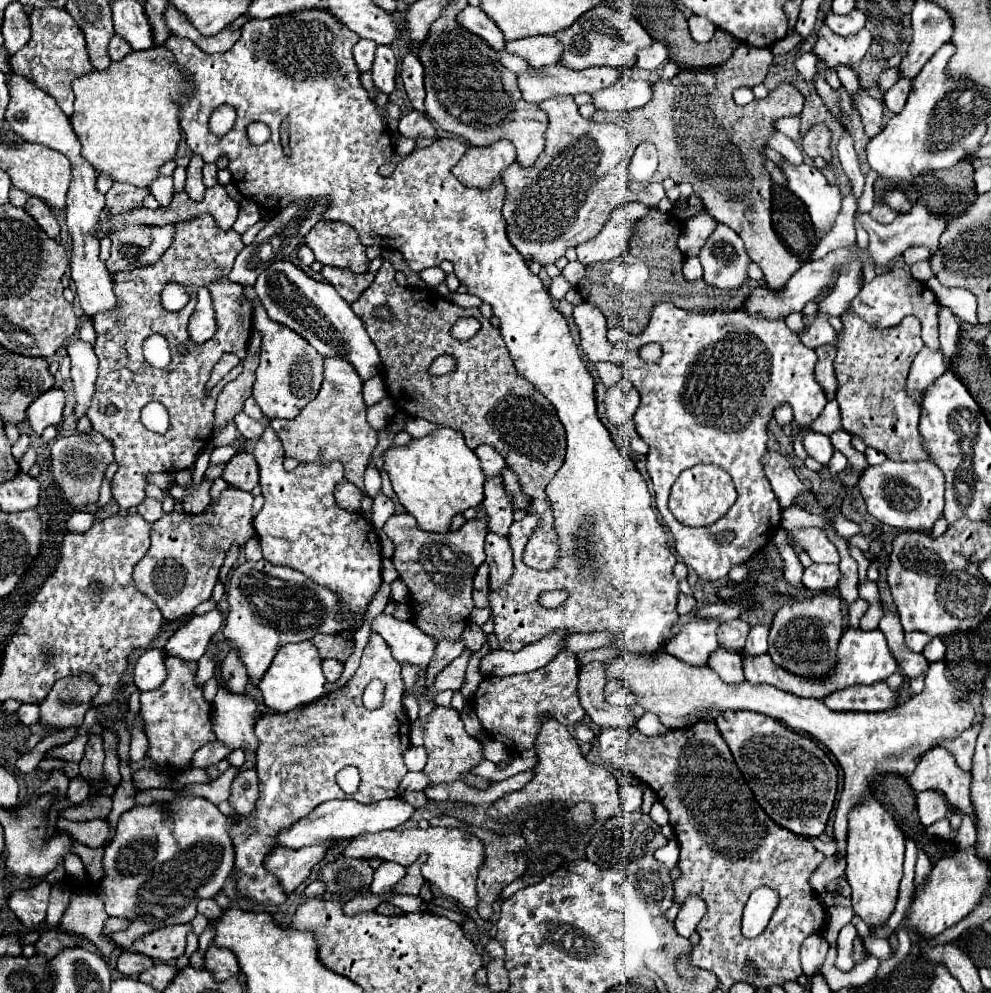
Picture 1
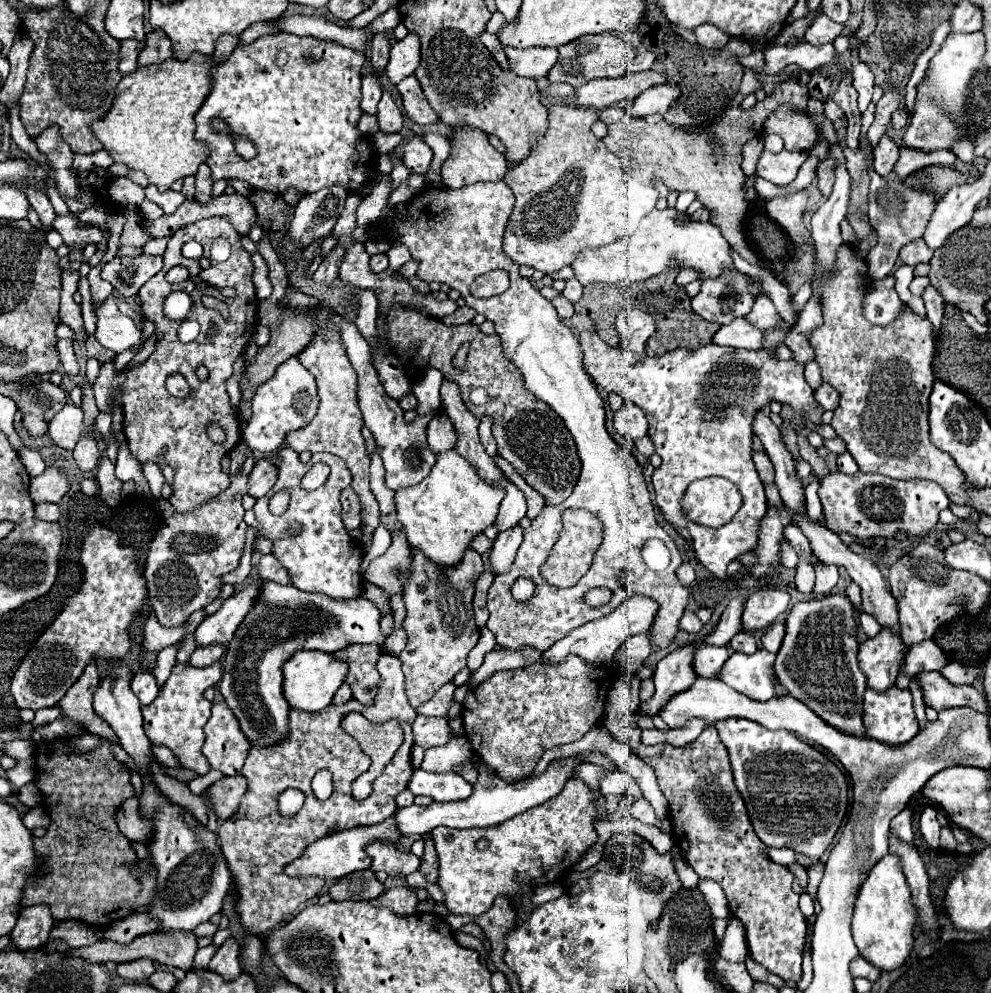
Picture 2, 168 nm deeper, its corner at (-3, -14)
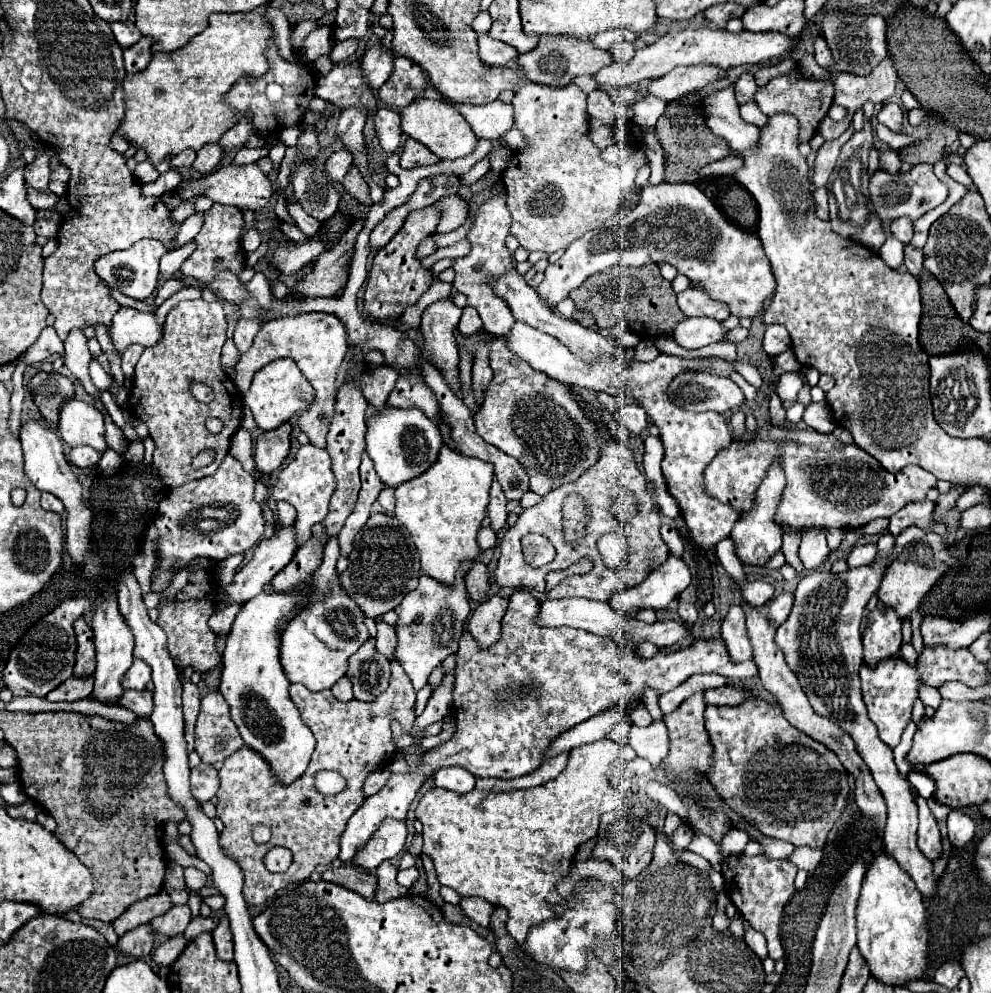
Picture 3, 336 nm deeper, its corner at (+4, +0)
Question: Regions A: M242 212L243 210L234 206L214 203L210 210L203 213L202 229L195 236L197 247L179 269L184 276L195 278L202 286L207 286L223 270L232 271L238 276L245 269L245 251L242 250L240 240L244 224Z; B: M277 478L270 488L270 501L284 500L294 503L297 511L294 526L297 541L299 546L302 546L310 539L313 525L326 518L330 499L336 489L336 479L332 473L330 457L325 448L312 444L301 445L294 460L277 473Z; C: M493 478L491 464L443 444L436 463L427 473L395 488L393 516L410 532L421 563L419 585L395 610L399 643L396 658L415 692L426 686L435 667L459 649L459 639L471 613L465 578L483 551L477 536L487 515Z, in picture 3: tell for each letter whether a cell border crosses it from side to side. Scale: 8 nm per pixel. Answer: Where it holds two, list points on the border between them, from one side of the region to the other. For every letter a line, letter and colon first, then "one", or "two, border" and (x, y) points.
A: one
B: one
C: two, border (421, 574), (449, 586), (454, 584), (459, 574), (464, 578)

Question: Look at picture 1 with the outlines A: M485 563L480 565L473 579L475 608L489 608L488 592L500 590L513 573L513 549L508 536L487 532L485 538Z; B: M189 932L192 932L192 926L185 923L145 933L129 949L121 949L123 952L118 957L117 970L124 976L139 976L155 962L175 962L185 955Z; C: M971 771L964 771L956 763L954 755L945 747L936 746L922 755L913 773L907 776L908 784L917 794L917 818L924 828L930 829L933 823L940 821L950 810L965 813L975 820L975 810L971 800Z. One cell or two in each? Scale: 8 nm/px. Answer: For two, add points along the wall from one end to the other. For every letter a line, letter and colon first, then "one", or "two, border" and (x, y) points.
A: two, border (485, 563), (488, 565), (488, 584), (491, 589)
B: two, border (123, 952), (126, 949), (141, 952), (155, 961)
C: two, border (917, 794), (922, 790), (936, 789), (952, 808)

